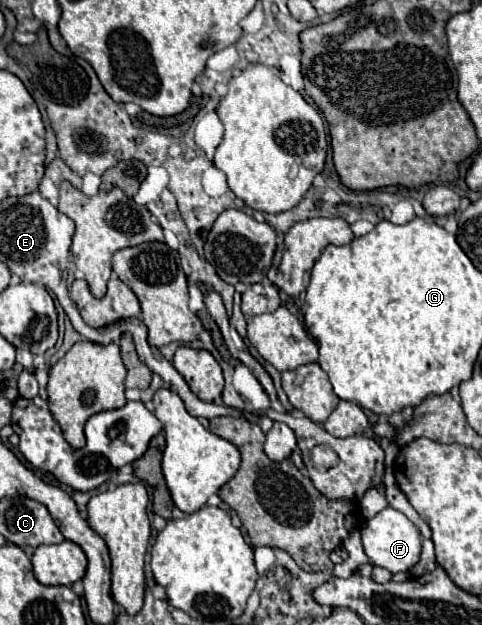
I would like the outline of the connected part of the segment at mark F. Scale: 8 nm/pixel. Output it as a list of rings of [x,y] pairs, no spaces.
[[[386,507],[378,515],[374,515],[370,521],[366,521],[360,531],[362,531],[364,551],[366,551],[366,555],[370,557],[370,561],[374,565],[384,567],[390,573],[398,573],[398,571],[406,573],[406,571],[410,571],[420,561],[422,535],[414,527],[414,523],[406,515],[402,515],[400,511],[396,511],[392,507]]]

